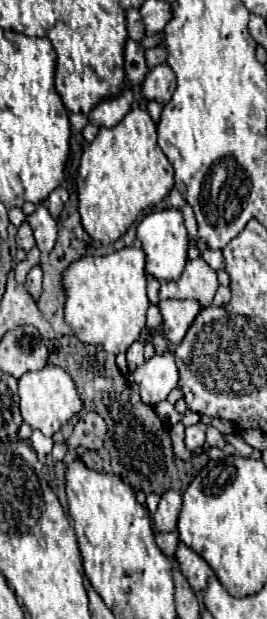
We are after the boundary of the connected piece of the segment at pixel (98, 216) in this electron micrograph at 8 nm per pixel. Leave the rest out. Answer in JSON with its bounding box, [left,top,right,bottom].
[76,108,174,244]

